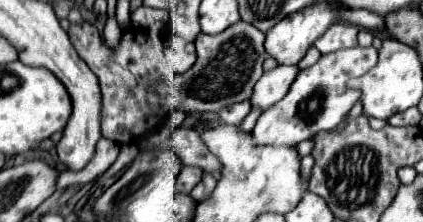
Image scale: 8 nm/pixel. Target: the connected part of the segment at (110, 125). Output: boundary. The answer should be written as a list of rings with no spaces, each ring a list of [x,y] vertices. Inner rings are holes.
[[[237,21],[233,27],[217,35],[199,33],[195,39],[197,49],[197,63],[183,75],[169,69],[169,55],[165,56],[162,65],[156,68],[156,62],[146,59],[145,33],[131,33],[127,31],[121,43],[115,49],[107,49],[101,41],[97,29],[91,23],[71,23],[69,37],[73,47],[77,49],[79,57],[89,65],[89,69],[97,75],[101,87],[101,133],[103,137],[115,143],[133,143],[135,137],[143,135],[149,125],[149,119],[157,119],[167,115],[173,109],[181,109],[185,113],[207,113],[219,111],[221,107],[239,103],[249,99],[253,93],[255,83],[263,75],[263,61],[265,61],[265,33],[257,31],[251,23]],[[109,63],[119,65],[123,71],[133,75],[133,83],[129,83],[119,71],[113,71]]]

